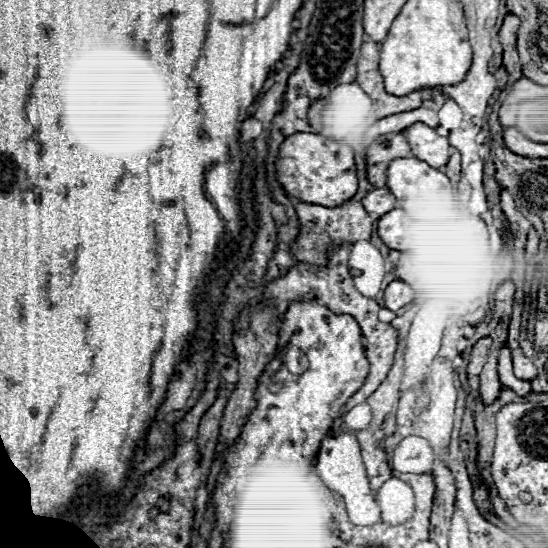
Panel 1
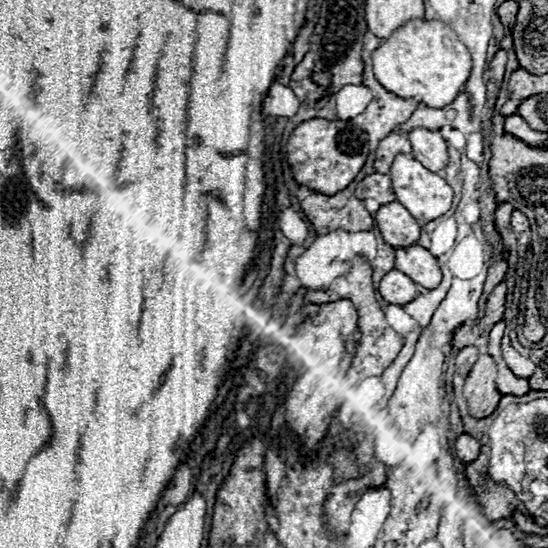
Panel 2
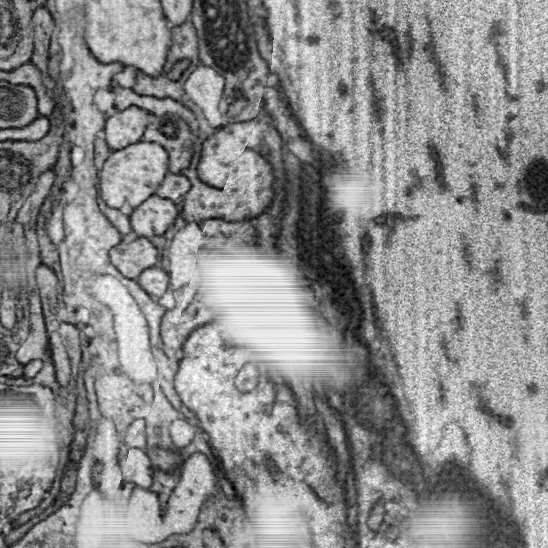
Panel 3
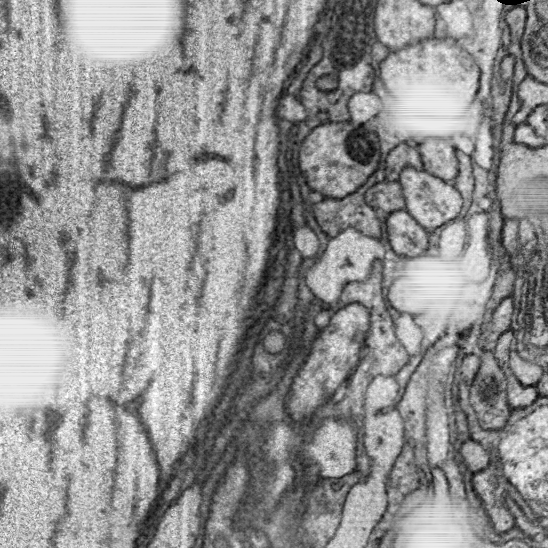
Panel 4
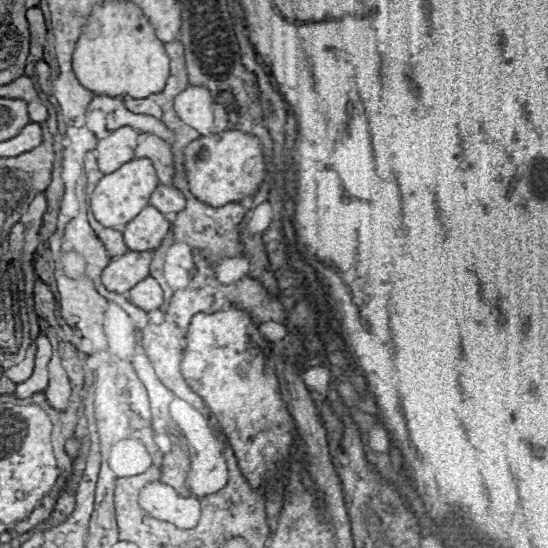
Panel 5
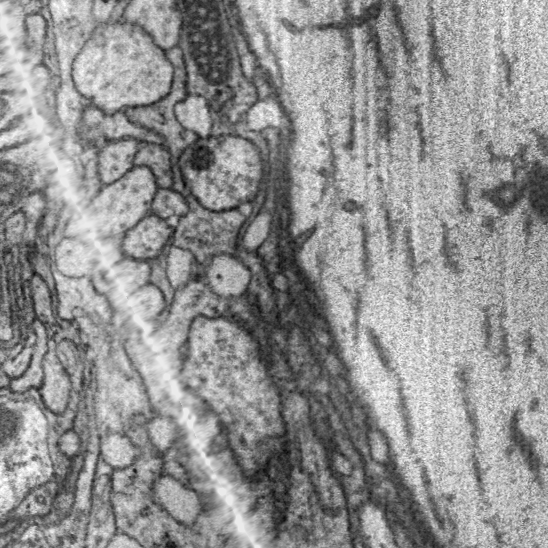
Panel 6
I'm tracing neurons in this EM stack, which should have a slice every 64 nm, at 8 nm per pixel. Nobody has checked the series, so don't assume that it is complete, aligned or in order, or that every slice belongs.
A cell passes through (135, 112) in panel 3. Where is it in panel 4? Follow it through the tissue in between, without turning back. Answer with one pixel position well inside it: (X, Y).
(440, 158)

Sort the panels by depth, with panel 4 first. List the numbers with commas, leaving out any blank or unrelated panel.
4, 2, 6, 5, 1, 3

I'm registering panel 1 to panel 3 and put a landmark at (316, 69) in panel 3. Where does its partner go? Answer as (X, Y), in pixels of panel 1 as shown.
(227, 54)

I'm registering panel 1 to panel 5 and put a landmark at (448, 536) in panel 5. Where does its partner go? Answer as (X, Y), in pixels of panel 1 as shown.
(99, 536)

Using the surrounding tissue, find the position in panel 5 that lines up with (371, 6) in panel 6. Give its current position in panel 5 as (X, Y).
(368, 0)

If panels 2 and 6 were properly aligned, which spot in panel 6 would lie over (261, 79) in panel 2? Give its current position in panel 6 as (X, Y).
(282, 93)

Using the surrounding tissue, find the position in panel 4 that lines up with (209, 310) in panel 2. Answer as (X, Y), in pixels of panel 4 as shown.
(201, 304)

